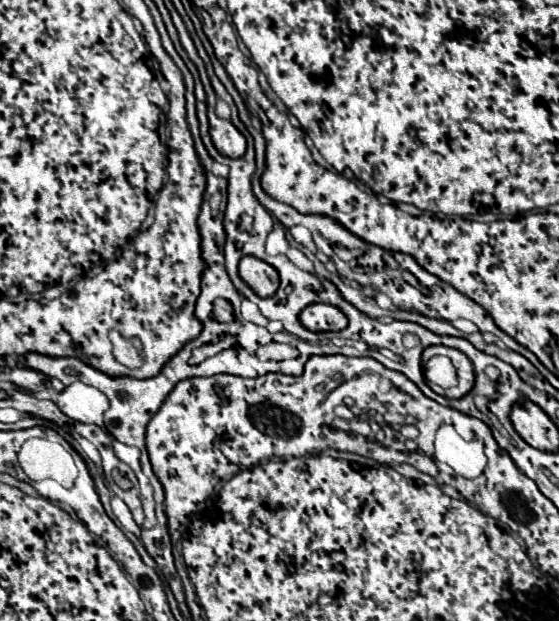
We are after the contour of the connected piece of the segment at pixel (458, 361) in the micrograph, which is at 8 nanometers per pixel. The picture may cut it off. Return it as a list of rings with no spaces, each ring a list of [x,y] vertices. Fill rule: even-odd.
[[[429,346],[429,348],[425,348],[425,352],[423,352],[423,362],[429,360],[429,358],[433,358],[433,356],[437,356],[437,354],[443,354],[443,356],[449,356],[449,358],[451,358],[451,362],[453,362],[453,366],[455,366],[455,370],[457,370],[457,376],[459,376],[459,384],[457,384],[455,388],[447,388],[447,390],[445,390],[445,388],[441,388],[441,386],[437,386],[437,384],[427,382],[429,388],[431,388],[433,392],[445,396],[445,398],[463,398],[465,394],[469,394],[469,390],[473,390],[473,386],[475,386],[475,372],[473,372],[471,360],[469,360],[463,352],[459,352],[459,350],[455,350],[455,348]]]

